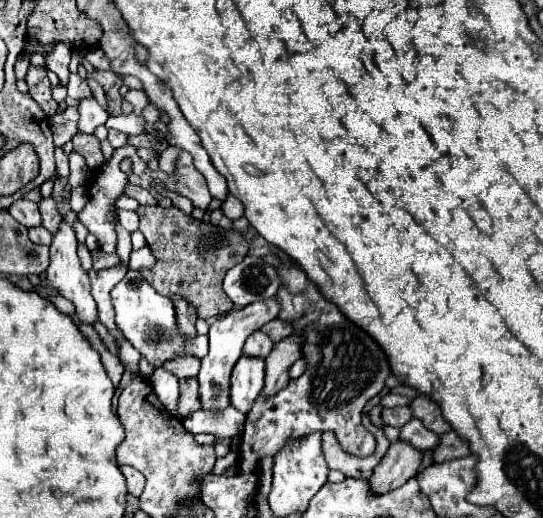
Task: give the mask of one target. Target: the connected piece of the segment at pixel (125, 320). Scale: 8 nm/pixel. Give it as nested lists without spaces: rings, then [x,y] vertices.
[[[128,270],[126,276],[112,288],[110,300],[116,310],[116,326],[122,336],[148,360],[152,368],[164,366],[164,362],[178,358],[178,356],[196,356],[204,358],[208,354],[208,338],[194,336],[184,338],[176,332],[176,310],[170,298],[158,294],[142,276],[140,272]]]

